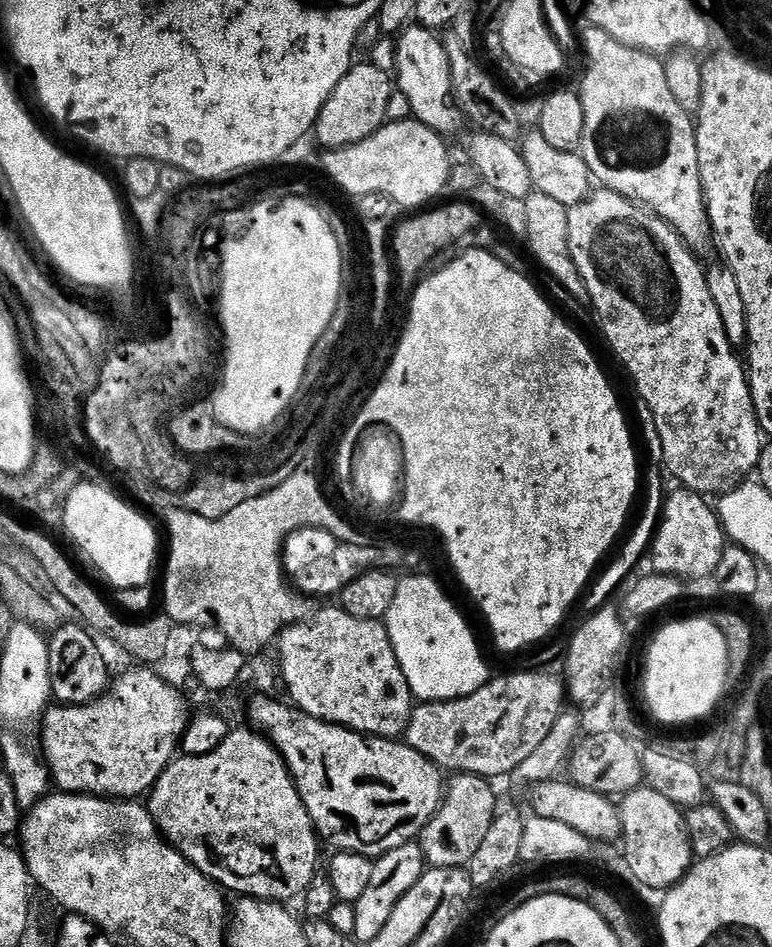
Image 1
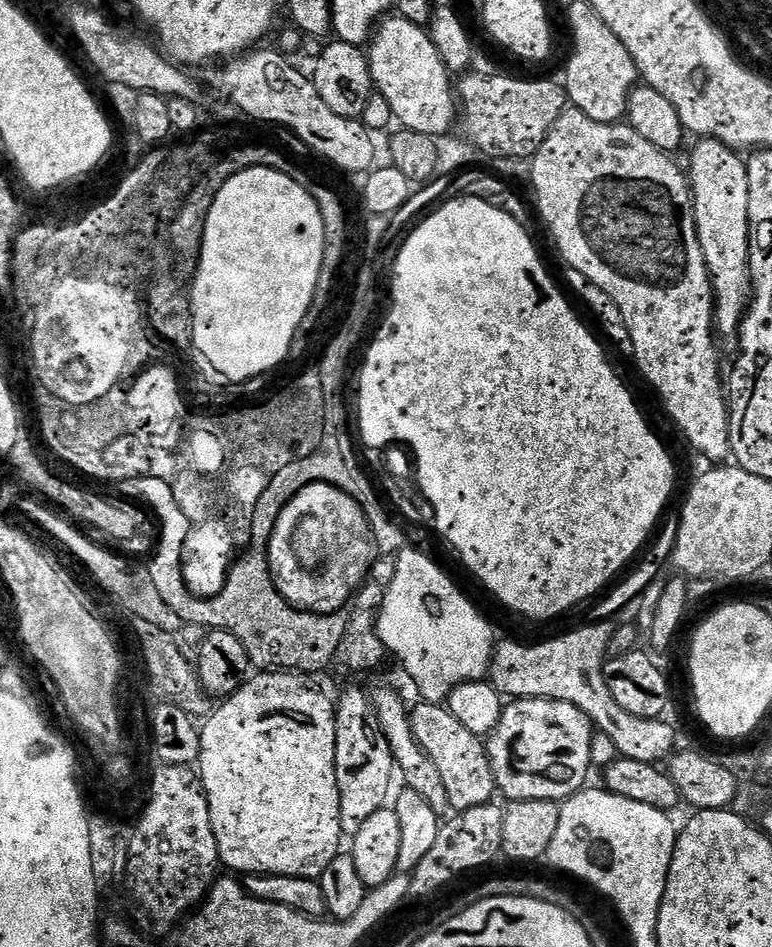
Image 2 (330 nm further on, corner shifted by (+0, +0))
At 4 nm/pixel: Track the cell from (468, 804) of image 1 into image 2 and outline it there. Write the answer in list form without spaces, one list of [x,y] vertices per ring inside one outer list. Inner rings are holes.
[[[421,702],[411,709],[410,715],[418,742],[426,750],[430,762],[434,762],[442,774],[442,783],[450,798],[449,809],[465,812],[474,806],[489,803],[497,795],[498,789],[485,741],[466,730],[466,726],[462,726],[462,722],[458,722],[458,718],[454,718],[452,711],[444,704]]]

